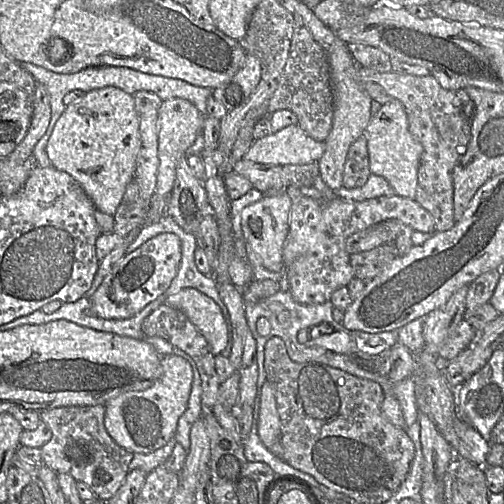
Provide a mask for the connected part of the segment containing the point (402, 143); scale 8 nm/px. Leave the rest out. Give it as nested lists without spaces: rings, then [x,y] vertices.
[[[398,100],[383,104],[371,118],[365,135],[368,140],[371,173],[384,177],[397,195],[414,199],[423,147],[409,130],[408,118],[403,104]]]

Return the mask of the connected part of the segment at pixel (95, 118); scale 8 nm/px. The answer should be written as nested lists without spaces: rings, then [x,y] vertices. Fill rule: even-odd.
[[[112,86],[95,89],[86,92],[78,101],[66,105],[47,142],[46,152],[52,166],[78,182],[97,210],[114,216],[128,184],[134,179],[141,148],[139,125],[140,115],[136,111],[133,95]]]

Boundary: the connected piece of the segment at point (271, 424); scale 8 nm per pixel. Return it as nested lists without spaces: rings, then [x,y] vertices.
[[[267,381],[262,388],[258,434],[264,445],[273,454],[282,458],[281,421],[273,389]]]

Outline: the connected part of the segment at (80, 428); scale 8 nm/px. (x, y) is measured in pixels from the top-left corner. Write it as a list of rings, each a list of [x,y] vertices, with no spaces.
[[[104,405],[63,406],[39,412],[52,433],[49,442],[41,447],[43,463],[57,473],[65,472],[84,482],[97,500],[106,503],[123,484],[133,452],[120,447],[107,432]]]

